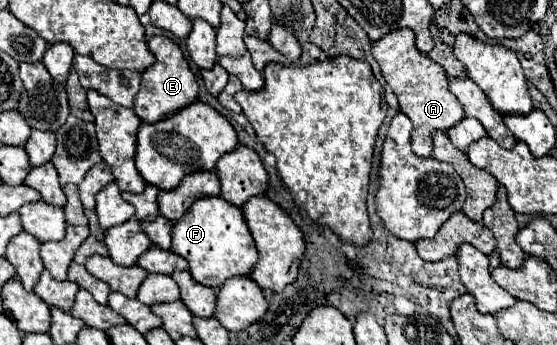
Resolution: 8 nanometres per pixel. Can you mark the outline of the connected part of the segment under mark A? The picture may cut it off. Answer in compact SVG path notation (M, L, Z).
M397 29L397 31L387 33L385 37L373 43L371 53L377 59L387 85L397 95L401 111L413 123L413 133L411 133L413 151L419 157L431 157L433 155L433 133L447 131L465 117L463 107L459 105L457 97L449 91L445 69L437 65L435 61L431 61L427 55L417 51L415 33L411 33L411 29Z

